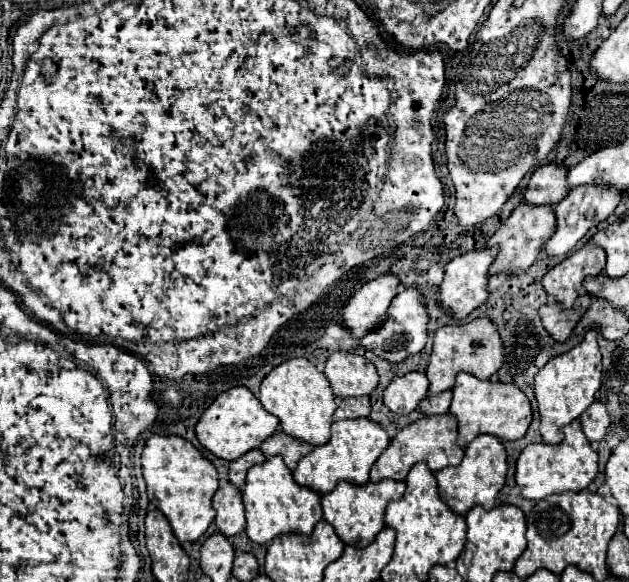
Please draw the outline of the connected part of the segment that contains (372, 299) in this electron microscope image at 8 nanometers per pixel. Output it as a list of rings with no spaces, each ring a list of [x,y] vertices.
[[[381,275],[367,281],[345,305],[341,313],[341,325],[351,331],[351,337],[365,337],[387,317],[387,305],[399,293],[399,279],[395,275]]]

